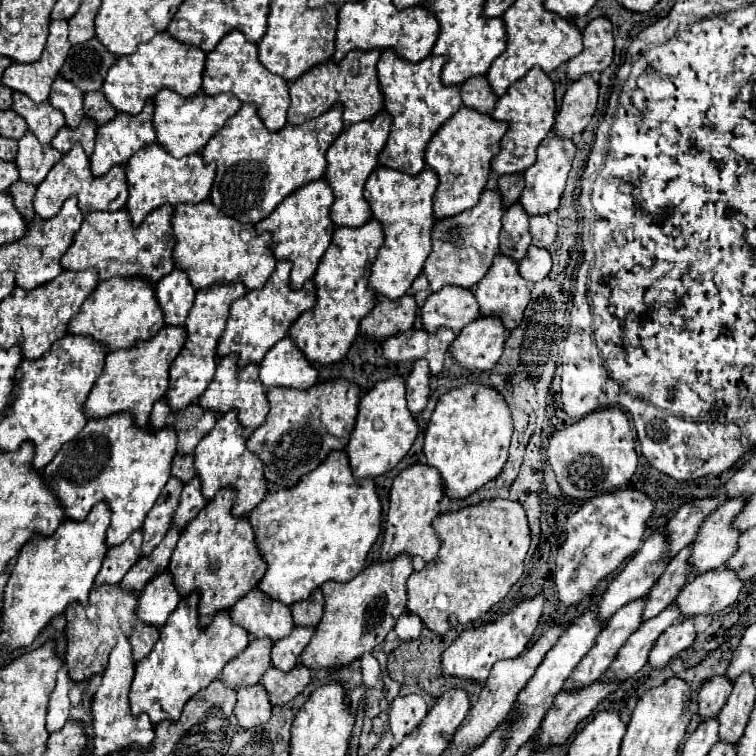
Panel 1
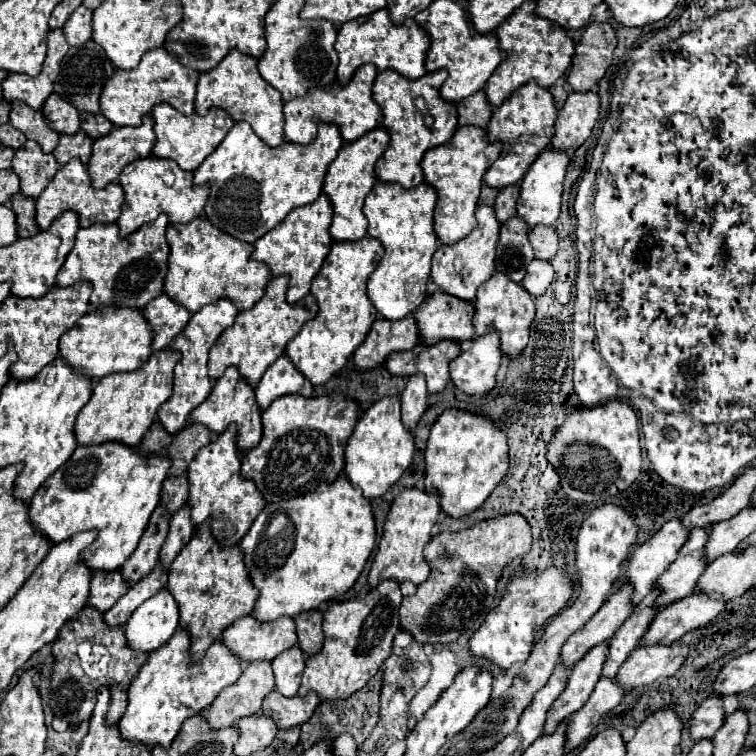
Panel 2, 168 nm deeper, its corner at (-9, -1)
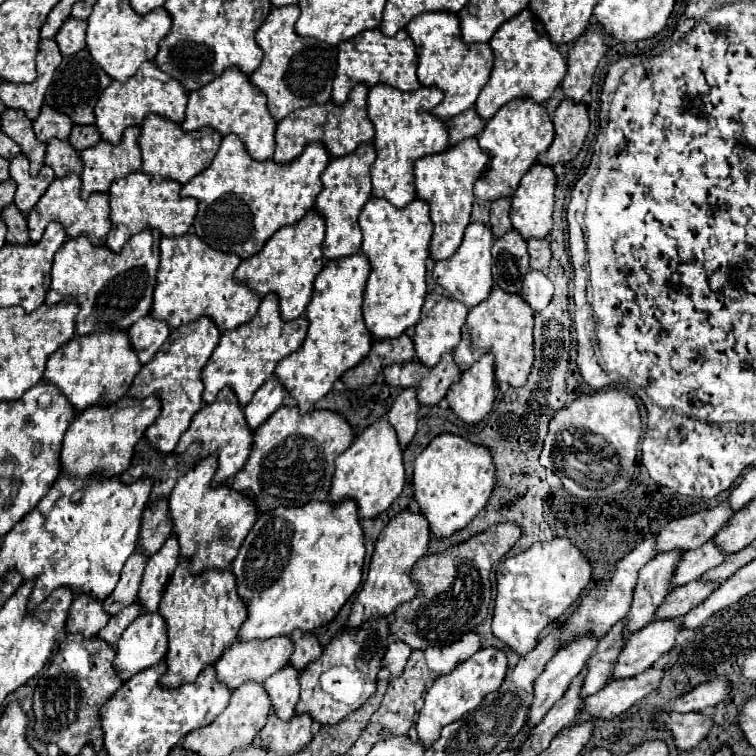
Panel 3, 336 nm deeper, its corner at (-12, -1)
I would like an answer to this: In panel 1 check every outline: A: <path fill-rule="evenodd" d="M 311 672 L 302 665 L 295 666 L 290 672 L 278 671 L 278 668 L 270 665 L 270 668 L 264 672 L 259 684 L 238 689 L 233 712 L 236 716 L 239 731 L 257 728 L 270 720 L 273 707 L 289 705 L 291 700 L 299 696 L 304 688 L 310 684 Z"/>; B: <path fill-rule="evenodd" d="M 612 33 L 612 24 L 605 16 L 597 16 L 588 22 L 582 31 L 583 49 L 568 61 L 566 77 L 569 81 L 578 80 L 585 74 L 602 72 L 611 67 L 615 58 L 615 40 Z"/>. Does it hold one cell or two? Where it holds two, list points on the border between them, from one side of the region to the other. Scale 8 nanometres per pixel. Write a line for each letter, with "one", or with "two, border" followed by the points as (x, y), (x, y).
A: two, border (259, 684), (267, 693), (272, 707)
B: one

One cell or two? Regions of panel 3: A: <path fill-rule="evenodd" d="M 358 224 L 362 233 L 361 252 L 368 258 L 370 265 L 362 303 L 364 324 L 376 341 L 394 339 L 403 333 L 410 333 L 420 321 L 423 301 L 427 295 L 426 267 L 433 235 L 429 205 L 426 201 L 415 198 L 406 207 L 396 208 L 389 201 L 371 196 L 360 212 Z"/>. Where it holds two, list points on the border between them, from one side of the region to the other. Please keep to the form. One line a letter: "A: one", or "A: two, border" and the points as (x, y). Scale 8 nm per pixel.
A: one

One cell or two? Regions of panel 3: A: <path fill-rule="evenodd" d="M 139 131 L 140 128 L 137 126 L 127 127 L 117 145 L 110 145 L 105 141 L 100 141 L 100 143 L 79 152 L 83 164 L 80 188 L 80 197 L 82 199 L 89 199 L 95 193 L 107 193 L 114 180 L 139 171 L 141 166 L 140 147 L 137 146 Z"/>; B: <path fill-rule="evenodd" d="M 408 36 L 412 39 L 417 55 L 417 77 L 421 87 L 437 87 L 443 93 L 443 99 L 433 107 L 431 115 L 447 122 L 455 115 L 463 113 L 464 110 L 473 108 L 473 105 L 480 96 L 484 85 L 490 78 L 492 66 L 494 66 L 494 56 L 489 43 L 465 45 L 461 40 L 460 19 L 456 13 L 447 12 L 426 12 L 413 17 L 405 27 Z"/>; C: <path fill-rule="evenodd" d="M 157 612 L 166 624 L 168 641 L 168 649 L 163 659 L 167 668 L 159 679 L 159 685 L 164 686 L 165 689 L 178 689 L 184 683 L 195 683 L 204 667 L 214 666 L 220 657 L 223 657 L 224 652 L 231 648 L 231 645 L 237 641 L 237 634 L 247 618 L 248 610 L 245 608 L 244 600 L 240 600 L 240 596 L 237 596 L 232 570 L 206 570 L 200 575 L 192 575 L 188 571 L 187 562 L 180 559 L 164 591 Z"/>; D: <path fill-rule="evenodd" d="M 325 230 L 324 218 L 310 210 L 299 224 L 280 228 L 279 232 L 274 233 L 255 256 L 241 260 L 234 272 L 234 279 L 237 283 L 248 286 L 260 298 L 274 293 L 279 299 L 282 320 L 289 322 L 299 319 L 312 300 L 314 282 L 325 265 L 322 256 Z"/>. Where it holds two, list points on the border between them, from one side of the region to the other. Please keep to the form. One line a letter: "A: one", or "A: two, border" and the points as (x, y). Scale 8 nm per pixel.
A: one
B: one
C: one
D: one

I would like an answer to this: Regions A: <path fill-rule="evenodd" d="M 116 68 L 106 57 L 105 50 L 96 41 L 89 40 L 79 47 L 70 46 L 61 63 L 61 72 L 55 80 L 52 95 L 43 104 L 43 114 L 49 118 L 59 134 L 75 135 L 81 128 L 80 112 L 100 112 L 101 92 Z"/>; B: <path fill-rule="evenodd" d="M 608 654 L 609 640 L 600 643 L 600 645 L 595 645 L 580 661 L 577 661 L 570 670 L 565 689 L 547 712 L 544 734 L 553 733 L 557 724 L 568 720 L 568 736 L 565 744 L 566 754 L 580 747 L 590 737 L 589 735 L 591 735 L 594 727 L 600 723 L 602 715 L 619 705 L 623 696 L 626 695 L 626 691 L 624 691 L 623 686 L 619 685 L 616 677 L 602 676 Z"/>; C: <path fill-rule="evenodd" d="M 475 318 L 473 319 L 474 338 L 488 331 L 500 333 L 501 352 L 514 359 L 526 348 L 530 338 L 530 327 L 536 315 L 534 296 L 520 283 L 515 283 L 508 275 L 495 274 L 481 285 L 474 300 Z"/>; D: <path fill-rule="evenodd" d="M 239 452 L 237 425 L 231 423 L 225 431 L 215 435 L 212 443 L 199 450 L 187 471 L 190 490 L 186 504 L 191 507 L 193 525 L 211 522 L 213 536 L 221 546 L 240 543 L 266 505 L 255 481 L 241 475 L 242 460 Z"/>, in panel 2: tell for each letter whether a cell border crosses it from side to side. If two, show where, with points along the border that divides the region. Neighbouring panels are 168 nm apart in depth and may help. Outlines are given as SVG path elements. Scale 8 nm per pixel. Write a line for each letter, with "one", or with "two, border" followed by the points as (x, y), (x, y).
A: two, border (54, 93), (56, 92), (67, 98), (80, 111)
B: two, border (601, 675), (587, 700), (568, 719)
C: one
D: one

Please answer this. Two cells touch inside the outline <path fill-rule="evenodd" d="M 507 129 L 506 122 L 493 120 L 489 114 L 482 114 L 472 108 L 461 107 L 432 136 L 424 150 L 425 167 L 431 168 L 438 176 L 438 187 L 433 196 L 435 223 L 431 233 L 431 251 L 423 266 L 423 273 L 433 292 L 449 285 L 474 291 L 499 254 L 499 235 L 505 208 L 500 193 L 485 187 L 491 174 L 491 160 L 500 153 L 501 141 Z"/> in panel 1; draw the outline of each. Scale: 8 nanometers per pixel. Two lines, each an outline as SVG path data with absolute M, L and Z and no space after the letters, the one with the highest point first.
M461 107L432 136L424 150L424 163L438 176L438 187L433 196L434 221L456 216L478 204L491 174L491 160L500 153L507 129L506 122L493 120L489 114L472 108Z
M485 189L473 208L435 221L431 233L431 251L423 266L423 273L426 274L433 292L449 285L474 291L488 273L495 256L499 254L499 235L504 210L500 193Z

